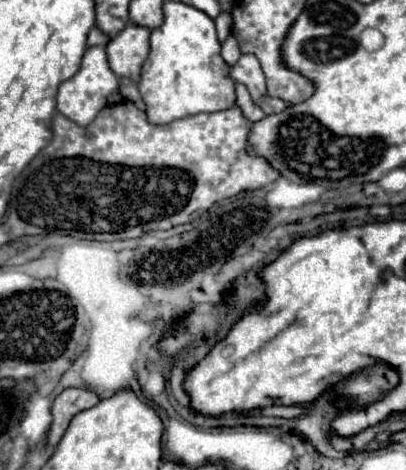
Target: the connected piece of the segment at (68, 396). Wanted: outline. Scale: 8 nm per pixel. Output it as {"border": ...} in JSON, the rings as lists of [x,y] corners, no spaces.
{"border":[[[65,389],[53,403],[53,423],[47,433],[47,447],[55,447],[65,435],[71,419],[99,403],[99,397],[87,389]]]}

